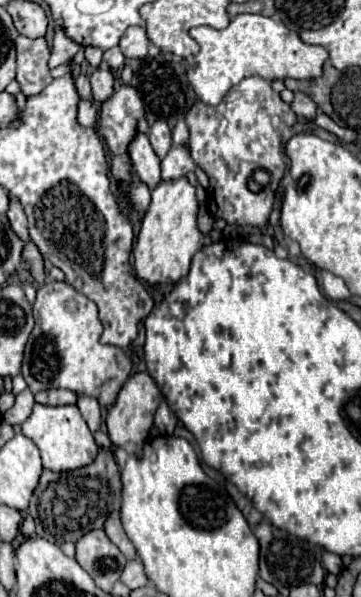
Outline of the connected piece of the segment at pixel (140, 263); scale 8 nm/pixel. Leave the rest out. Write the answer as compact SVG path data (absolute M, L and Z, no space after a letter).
M184 176L174 180L160 180L160 184L152 190L152 202L144 214L142 228L132 251L134 272L140 280L148 284L166 284L178 282L188 274L192 256L204 244L204 234L198 230L196 218L196 188L188 182L188 178Z

